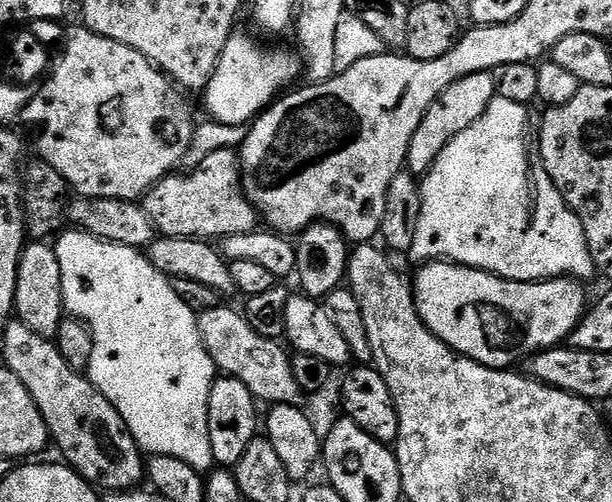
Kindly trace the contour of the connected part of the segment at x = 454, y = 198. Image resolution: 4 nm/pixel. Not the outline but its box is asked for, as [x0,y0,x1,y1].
[407,96,595,282]

